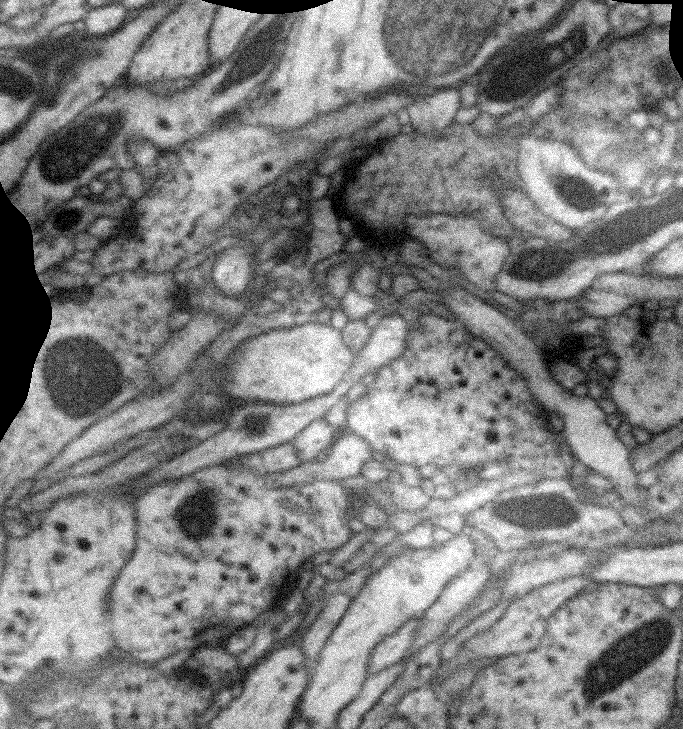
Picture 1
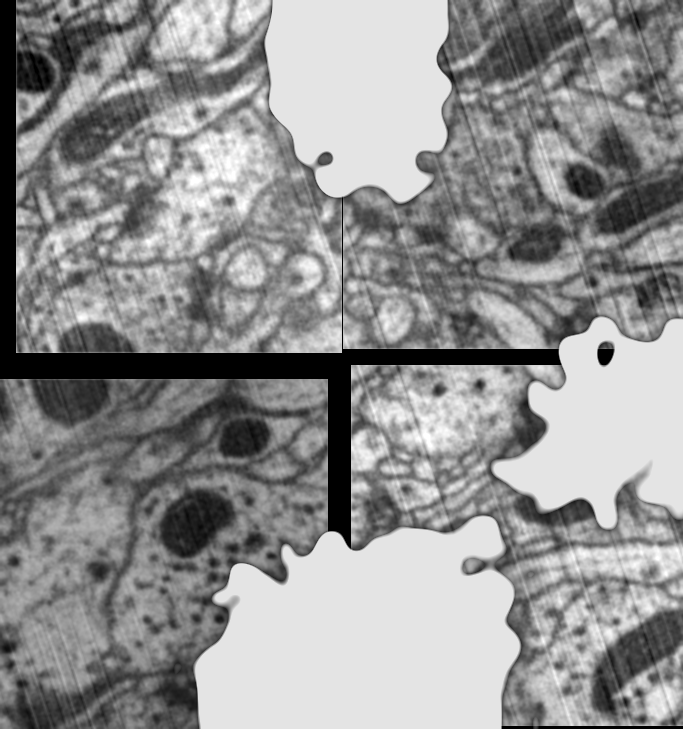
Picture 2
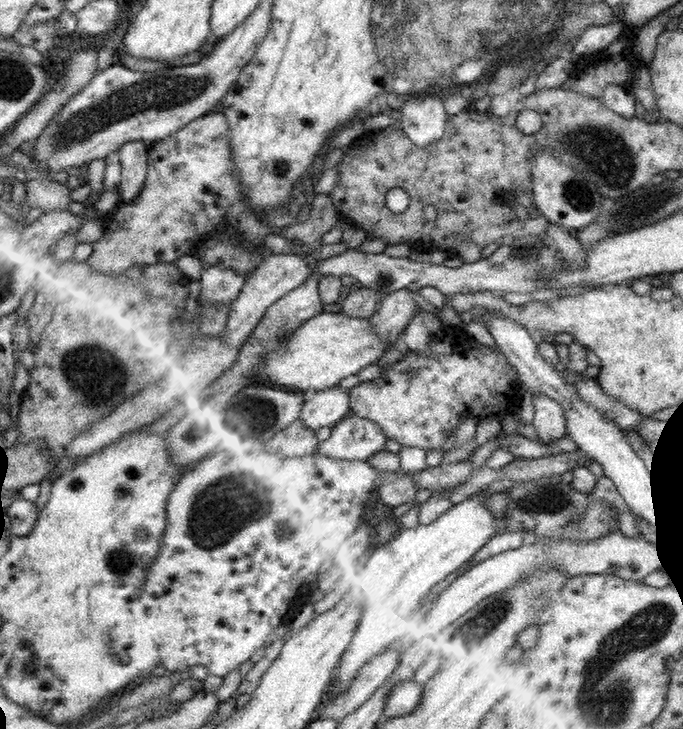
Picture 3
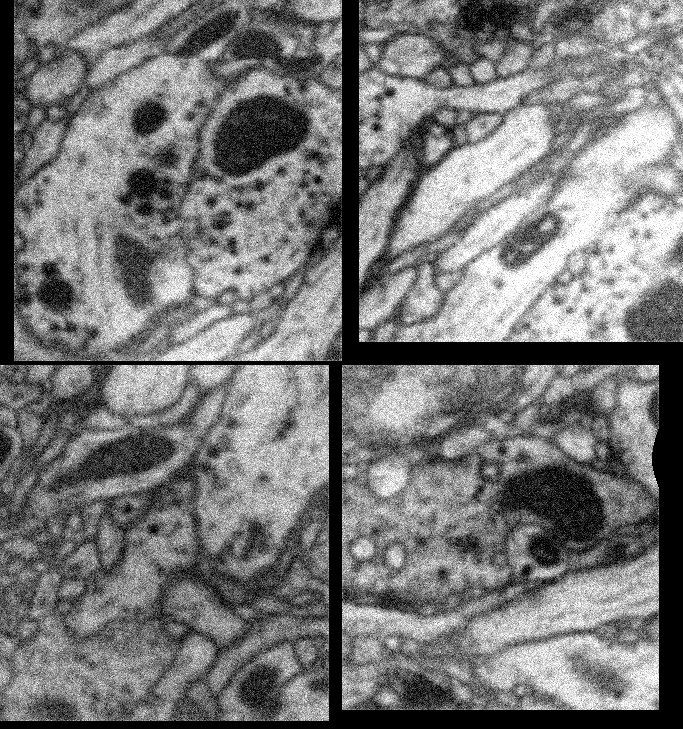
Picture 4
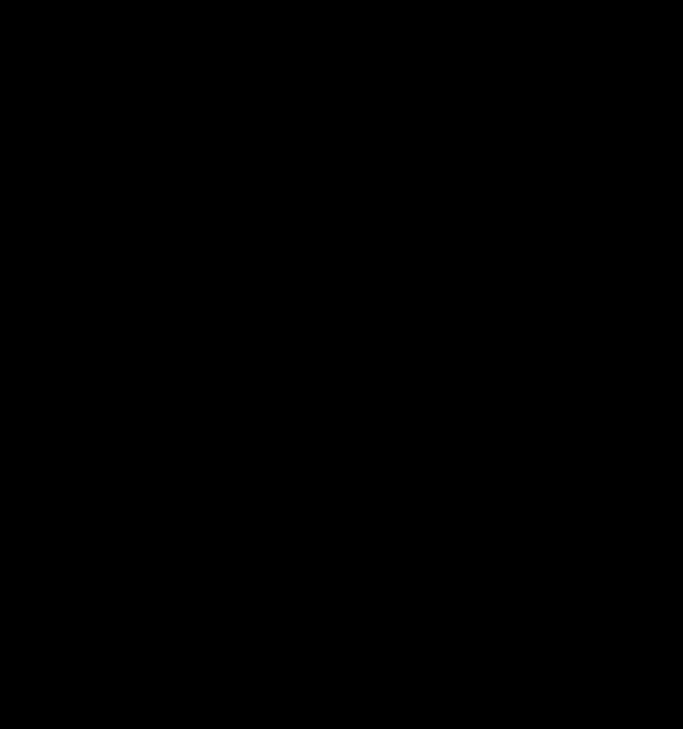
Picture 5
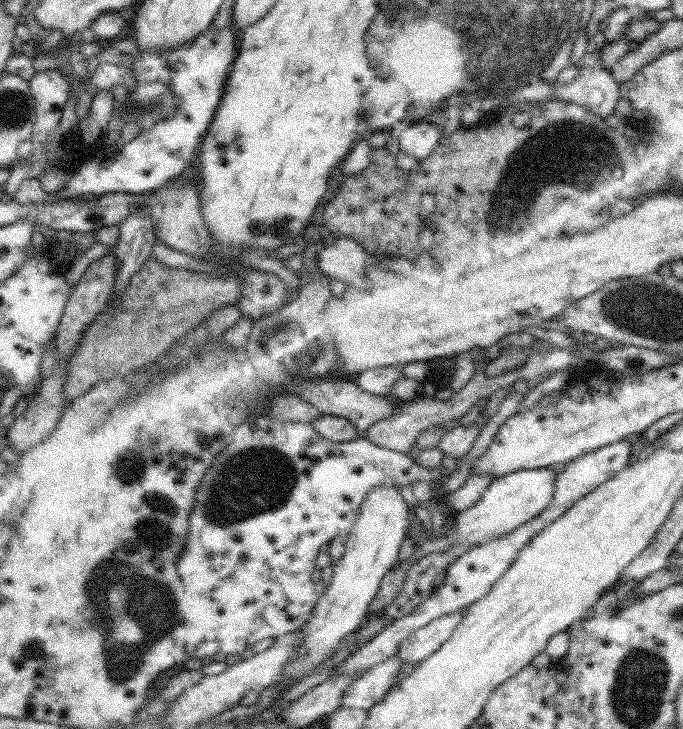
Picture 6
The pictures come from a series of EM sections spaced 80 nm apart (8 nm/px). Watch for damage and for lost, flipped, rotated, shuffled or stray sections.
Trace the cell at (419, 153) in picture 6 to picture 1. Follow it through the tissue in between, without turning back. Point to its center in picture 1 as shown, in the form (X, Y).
(434, 113)

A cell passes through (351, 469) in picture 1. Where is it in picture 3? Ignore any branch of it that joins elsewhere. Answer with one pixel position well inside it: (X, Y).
(356, 439)

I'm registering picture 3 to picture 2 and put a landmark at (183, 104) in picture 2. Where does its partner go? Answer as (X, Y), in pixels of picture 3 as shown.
(159, 109)

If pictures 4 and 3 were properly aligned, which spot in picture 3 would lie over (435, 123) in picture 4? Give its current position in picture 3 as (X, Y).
(390, 501)

